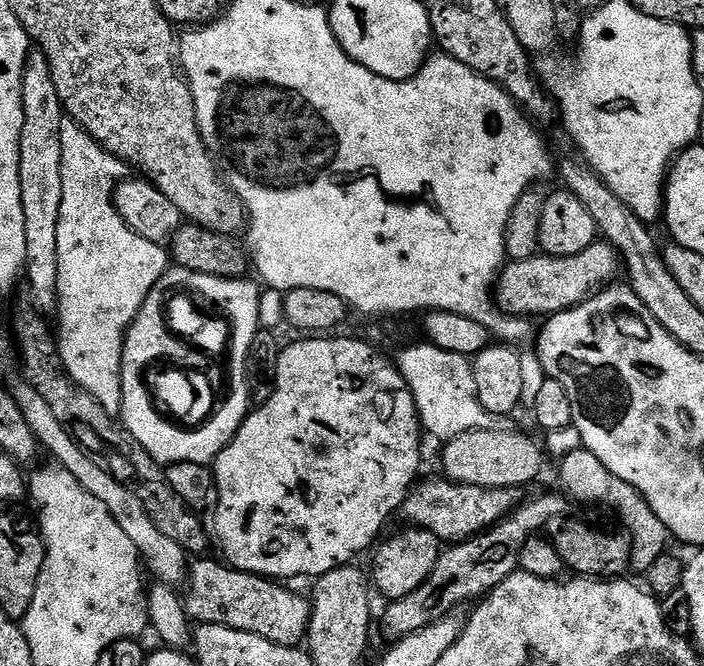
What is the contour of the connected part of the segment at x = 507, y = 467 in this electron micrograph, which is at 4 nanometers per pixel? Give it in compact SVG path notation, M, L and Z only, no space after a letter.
M483 428L477 432L467 432L447 441L444 448L444 472L447 479L458 484L482 486L483 488L523 489L540 472L545 453L541 445L535 444L520 432L496 432Z

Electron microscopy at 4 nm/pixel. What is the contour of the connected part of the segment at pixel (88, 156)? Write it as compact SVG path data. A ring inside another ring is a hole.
M68 122L64 125L64 133L60 135L62 138L62 146L64 147L64 161L62 162L62 210L60 211L60 225L58 226L58 250L60 251L62 262L58 266L58 294L60 295L60 303L58 305L58 317L60 316L60 332L58 328L58 340L61 345L66 346L66 358L72 365L88 364L88 380L83 381L84 388L90 394L94 394L94 398L98 398L98 402L102 402L102 406L106 411L116 414L119 413L122 406L122 378L120 377L120 367L122 366L122 356L124 354L124 339L128 334L128 328L134 322L134 318L138 314L138 310L146 302L146 298L150 294L150 290L159 280L164 277L164 273L170 267L170 256L161 245L154 242L146 242L146 238L142 238L138 234L134 234L130 230L130 226L118 214L114 203L114 193L116 185L129 175L130 169L127 164L123 164L118 157L110 154L101 146L94 138L90 138L90 134L86 134L84 129L75 122Z

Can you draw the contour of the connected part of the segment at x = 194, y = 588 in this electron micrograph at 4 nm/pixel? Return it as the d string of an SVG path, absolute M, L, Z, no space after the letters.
M197 559L191 565L186 581L188 596L186 592L183 602L189 620L197 625L217 624L230 626L234 630L246 630L287 648L297 647L307 637L312 617L312 602L307 595L299 596L288 589L291 587L273 582L267 576L240 572L219 559L204 559Z

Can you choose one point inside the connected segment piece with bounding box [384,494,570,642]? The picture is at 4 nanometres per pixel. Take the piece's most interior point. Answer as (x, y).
(467, 571)

